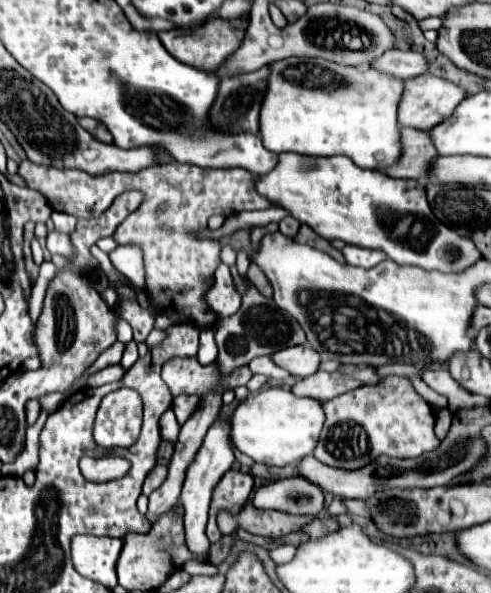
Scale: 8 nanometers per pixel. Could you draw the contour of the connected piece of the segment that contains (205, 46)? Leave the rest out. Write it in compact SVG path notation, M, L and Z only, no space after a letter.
M212 19L208 21L206 25L202 27L196 27L196 29L176 29L176 31L162 31L158 33L160 35L160 41L162 45L166 47L166 51L190 65L190 67L196 67L196 69L202 69L202 71L216 71L222 61L234 53L236 47L240 47L244 35L246 35L246 27L248 23L246 21L240 21L240 19L232 19L232 21L226 21L226 19Z

